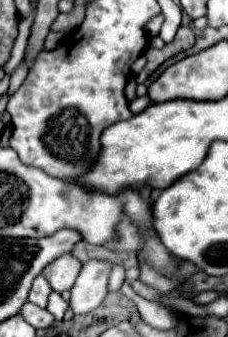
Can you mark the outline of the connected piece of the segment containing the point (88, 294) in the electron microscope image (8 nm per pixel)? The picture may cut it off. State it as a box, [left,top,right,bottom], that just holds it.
[69,259,111,315]

